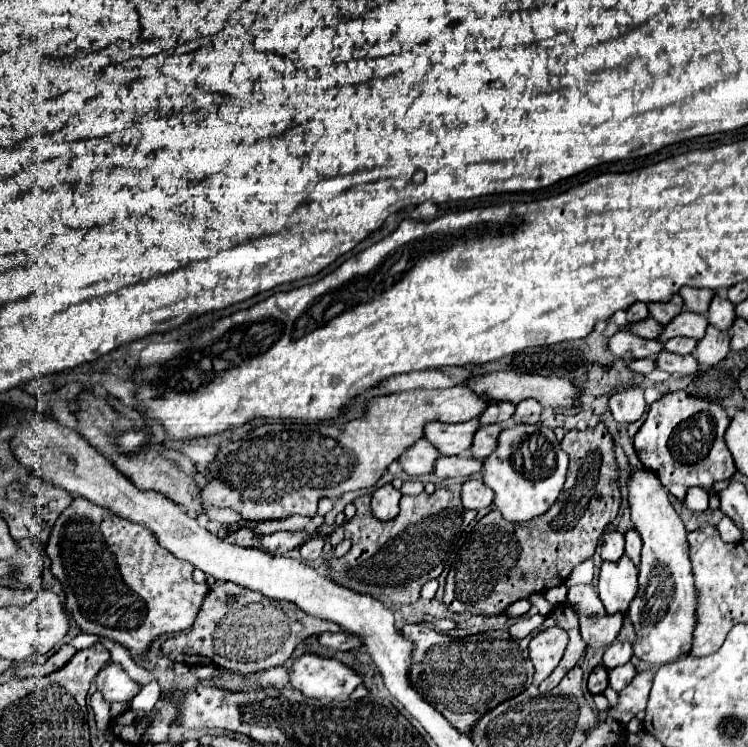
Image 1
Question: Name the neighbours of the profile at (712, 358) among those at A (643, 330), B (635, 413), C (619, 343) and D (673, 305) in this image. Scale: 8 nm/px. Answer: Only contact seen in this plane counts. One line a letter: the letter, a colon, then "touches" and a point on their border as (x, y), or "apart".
A: apart
B: apart
C: apart
D: apart

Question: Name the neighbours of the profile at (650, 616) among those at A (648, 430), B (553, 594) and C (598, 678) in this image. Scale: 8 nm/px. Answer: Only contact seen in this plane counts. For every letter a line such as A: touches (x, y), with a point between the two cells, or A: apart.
A: touches (659, 479)
B: apart
C: apart

